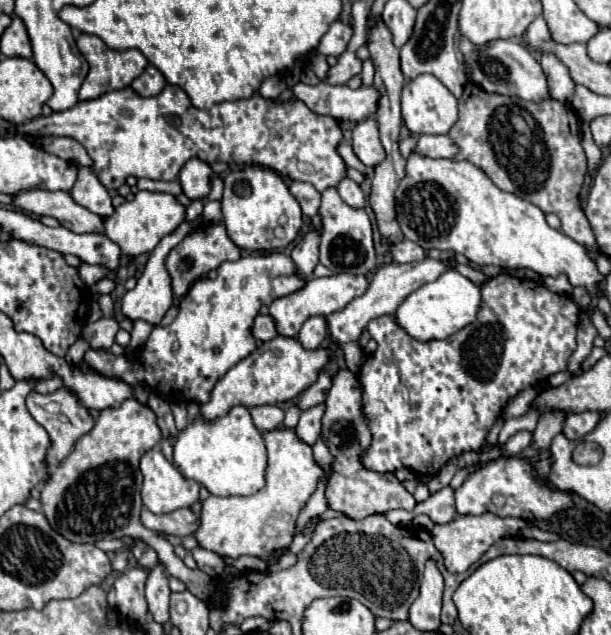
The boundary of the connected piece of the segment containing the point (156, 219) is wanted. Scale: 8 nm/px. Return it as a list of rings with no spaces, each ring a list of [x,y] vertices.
[[[138,191],[132,201],[122,203],[116,213],[104,221],[104,233],[122,249],[126,257],[138,257],[150,253],[164,235],[172,233],[184,221],[184,211],[186,209],[172,195]]]

